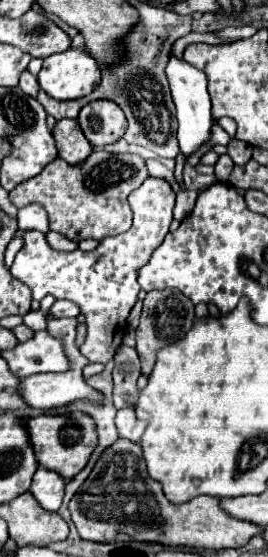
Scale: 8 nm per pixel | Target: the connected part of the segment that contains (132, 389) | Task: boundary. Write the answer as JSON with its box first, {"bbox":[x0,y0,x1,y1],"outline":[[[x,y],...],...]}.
{"bbox":[114,344,140,408],"outline":[[[122,344],[114,356],[114,362],[114,406],[124,408],[128,404],[136,404],[136,380],[140,376],[140,360],[136,348]]]}

